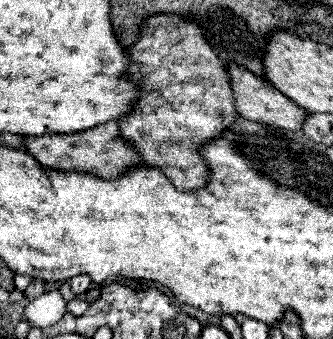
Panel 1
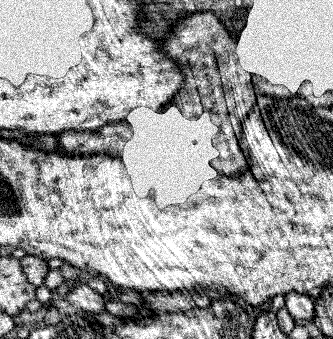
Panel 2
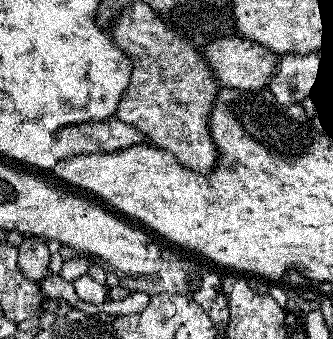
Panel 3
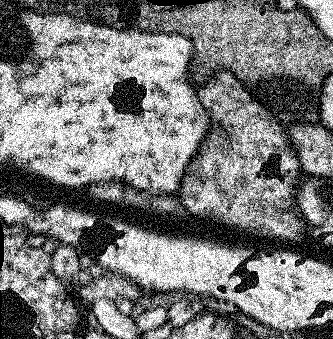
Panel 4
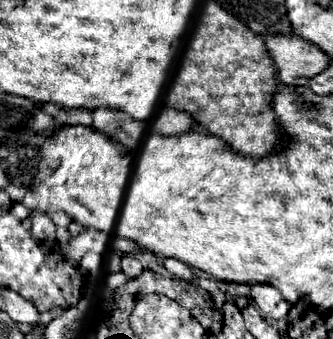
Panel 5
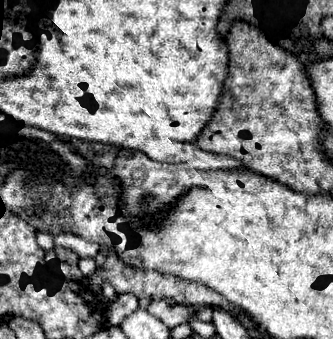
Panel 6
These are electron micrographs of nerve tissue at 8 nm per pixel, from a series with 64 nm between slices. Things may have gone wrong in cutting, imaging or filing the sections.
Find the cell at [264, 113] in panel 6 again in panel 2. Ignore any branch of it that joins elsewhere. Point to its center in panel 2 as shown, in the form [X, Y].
[218, 97]

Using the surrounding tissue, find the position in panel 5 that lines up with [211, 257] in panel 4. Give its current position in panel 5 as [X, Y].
[149, 224]

